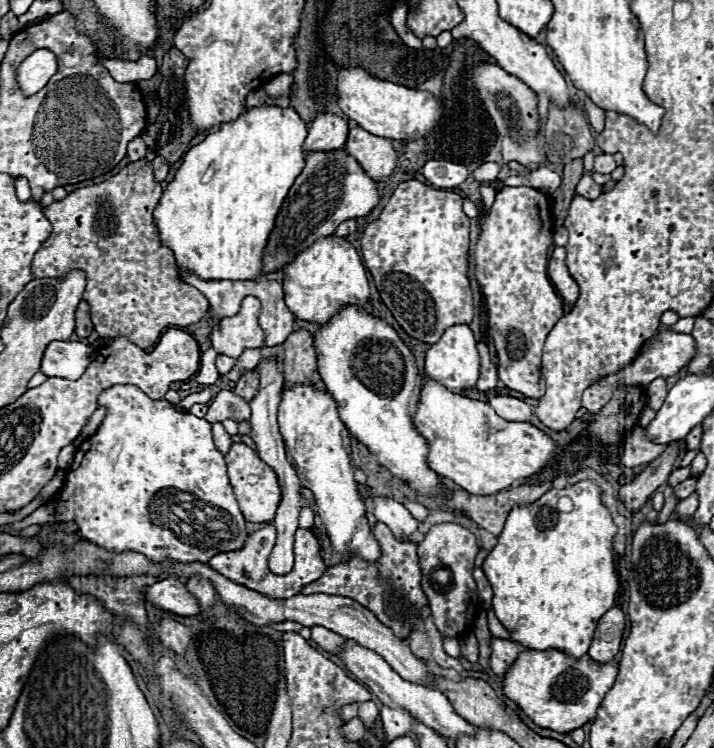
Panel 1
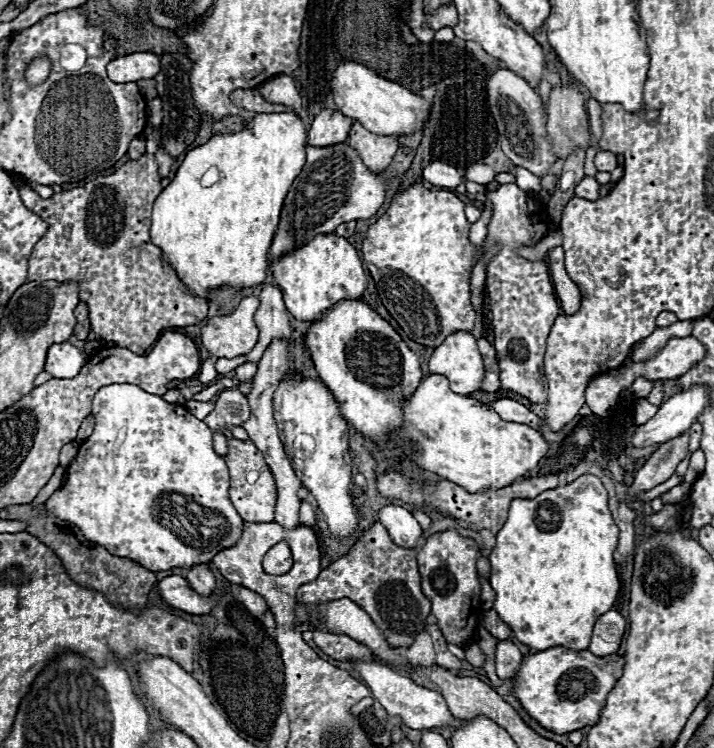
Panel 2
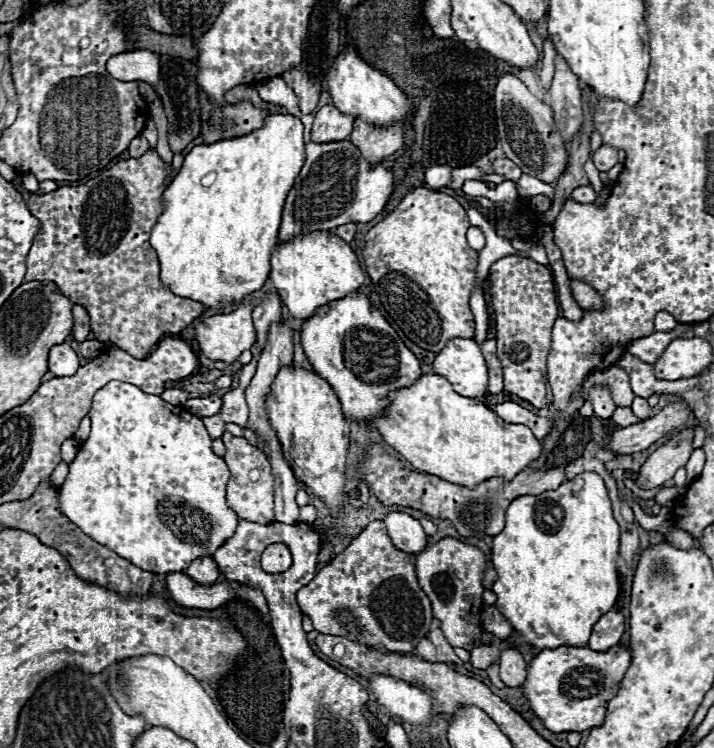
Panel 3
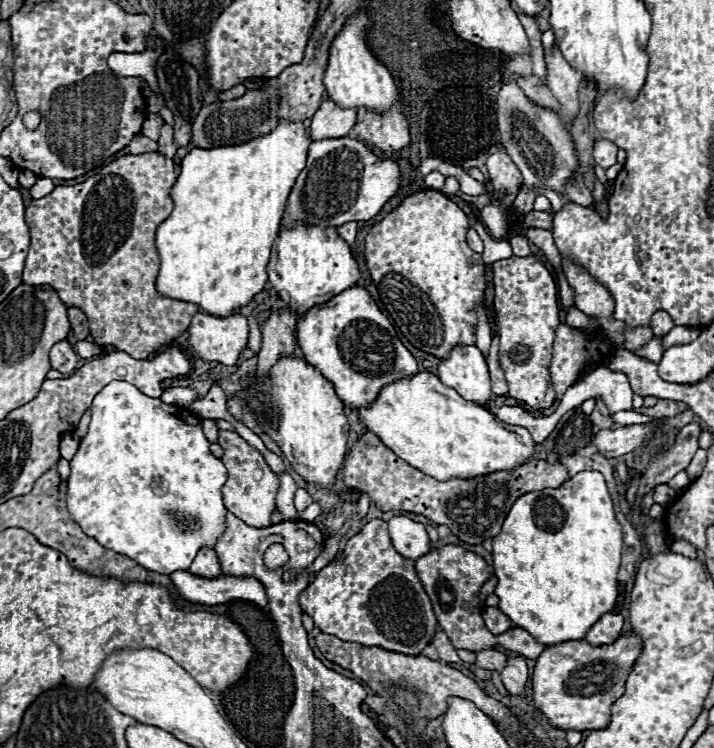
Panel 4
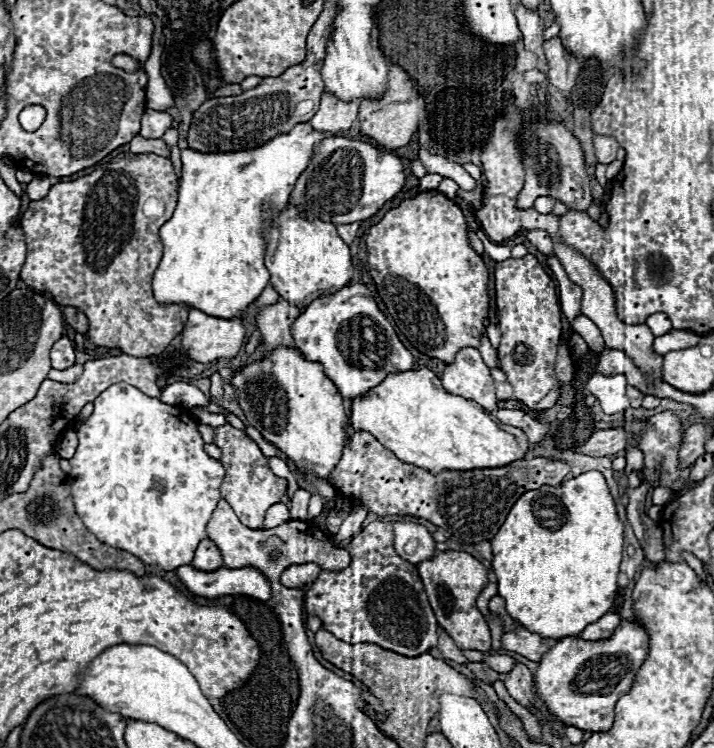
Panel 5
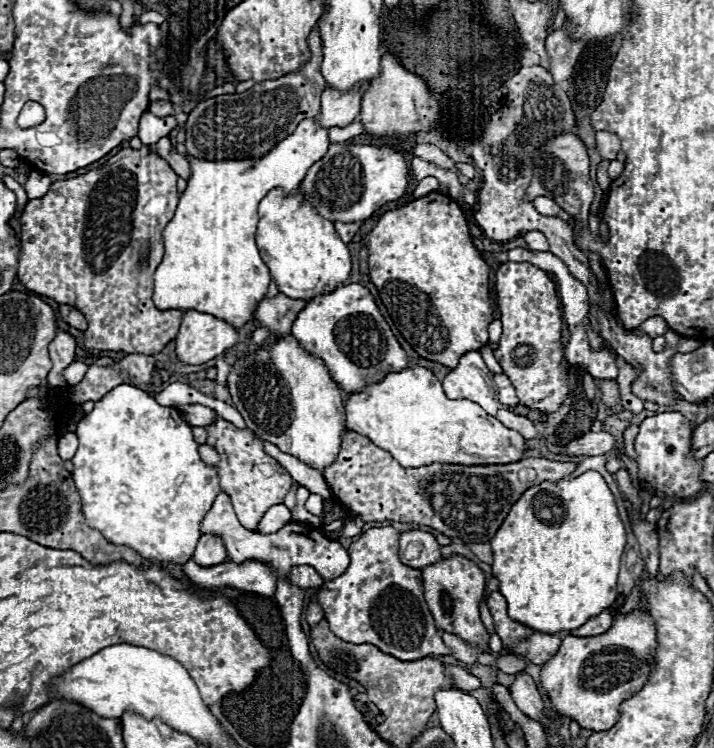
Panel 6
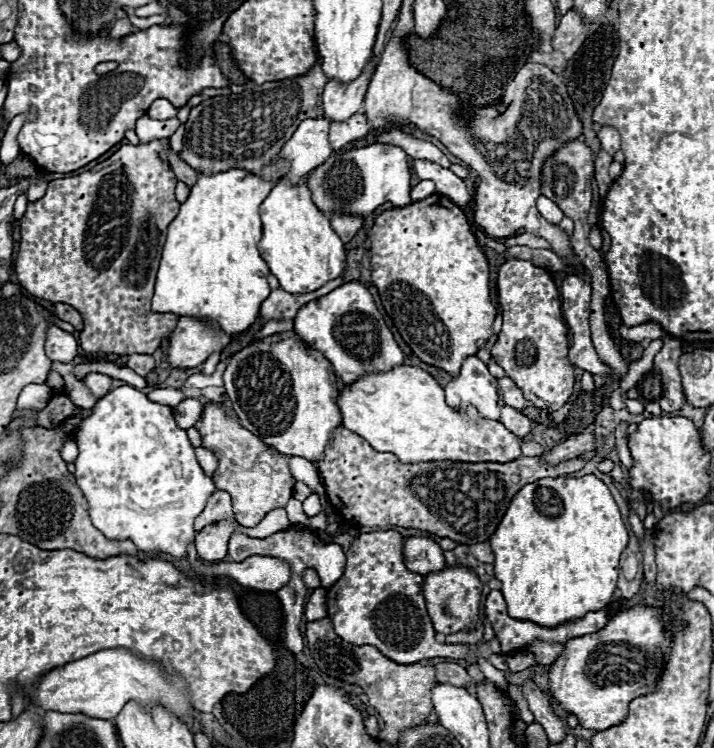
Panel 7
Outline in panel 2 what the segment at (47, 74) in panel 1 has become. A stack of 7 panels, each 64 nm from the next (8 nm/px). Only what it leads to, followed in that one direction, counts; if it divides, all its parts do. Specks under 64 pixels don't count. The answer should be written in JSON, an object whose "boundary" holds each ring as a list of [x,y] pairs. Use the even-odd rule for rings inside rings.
{"boundary":[[[28,66],[26,70],[26,80],[28,84],[36,84],[34,80],[46,80],[46,76],[50,74],[50,66]]]}

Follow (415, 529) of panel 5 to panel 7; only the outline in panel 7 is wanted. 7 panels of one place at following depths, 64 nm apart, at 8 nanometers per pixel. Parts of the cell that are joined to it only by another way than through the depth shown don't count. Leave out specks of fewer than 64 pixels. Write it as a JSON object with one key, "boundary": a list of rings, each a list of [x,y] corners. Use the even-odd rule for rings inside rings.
{"boundary":[[[414,536],[404,540],[404,560],[410,572],[422,574],[422,576],[434,574],[446,568],[442,548],[426,536]]]}

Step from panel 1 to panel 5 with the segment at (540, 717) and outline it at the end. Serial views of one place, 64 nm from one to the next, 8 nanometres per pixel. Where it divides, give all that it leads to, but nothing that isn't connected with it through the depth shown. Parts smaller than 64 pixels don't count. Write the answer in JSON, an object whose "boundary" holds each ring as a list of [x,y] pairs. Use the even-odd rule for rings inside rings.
{"boundary":[[[620,622],[608,640],[586,642],[566,636],[546,652],[536,670],[536,690],[548,710],[568,726],[606,732],[614,724],[614,706],[634,686],[636,674],[648,658],[650,634],[640,622]]]}

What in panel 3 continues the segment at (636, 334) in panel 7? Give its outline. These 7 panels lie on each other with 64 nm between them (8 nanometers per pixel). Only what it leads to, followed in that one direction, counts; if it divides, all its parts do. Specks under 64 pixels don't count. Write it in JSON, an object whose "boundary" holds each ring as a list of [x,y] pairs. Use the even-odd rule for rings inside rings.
{"boundary":[[[658,312],[654,320],[654,332],[670,332],[678,322],[674,320],[672,314],[668,312]]]}

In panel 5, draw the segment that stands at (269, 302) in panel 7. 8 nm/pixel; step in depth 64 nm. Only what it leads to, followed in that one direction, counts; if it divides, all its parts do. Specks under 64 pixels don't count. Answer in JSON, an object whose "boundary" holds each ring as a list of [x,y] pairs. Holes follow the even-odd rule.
{"boundary":[[[280,298],[276,304],[264,306],[258,312],[256,322],[264,338],[264,346],[266,346],[264,354],[270,354],[278,346],[294,346],[290,326],[298,316],[300,316],[300,308],[292,302],[286,302],[284,298]]]}

